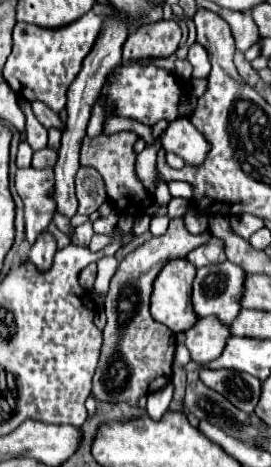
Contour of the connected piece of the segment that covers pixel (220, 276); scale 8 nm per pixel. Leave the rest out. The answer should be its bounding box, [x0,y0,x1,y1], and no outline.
[192,261,246,323]

